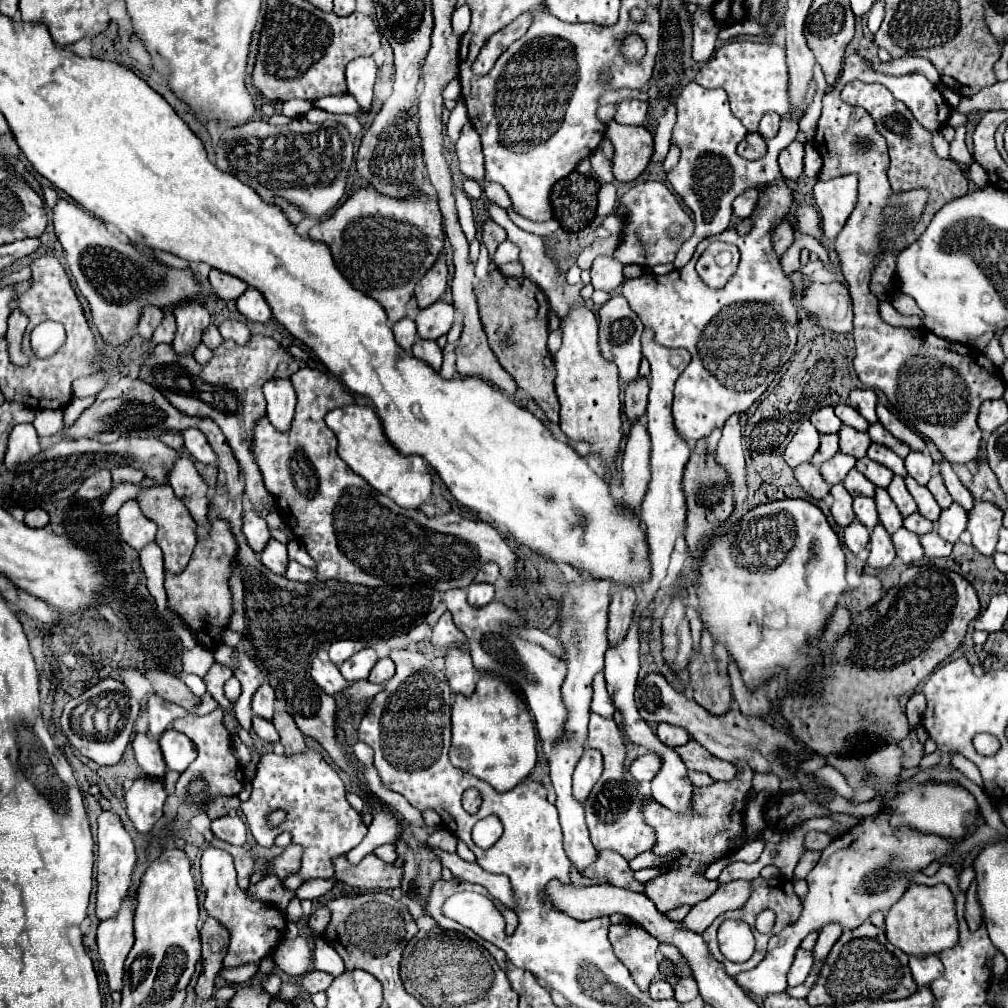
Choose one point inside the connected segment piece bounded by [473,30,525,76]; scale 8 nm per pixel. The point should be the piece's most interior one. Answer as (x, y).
(486, 59)

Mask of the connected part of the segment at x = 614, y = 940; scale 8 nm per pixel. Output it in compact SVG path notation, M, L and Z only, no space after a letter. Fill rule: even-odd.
M611 924L609 942L615 956L627 966L635 984L647 992L651 982L657 978L657 946L659 942L641 926L633 924Z

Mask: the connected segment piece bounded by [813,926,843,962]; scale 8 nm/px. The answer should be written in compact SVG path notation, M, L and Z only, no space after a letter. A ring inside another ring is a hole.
M827 926L825 930L819 932L817 944L815 944L815 948L813 948L813 960L815 960L815 962L827 958L827 954L829 954L831 948L833 948L833 944L839 940L841 932L843 932L843 930L841 930L839 926Z

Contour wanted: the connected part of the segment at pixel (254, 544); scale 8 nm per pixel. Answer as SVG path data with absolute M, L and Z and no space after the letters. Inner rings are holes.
M253 508L245 510L245 514L243 514L243 528L241 530L243 530L245 538L247 538L247 544L255 552L261 552L267 546L267 542L271 540L265 518L261 514L257 514Z

